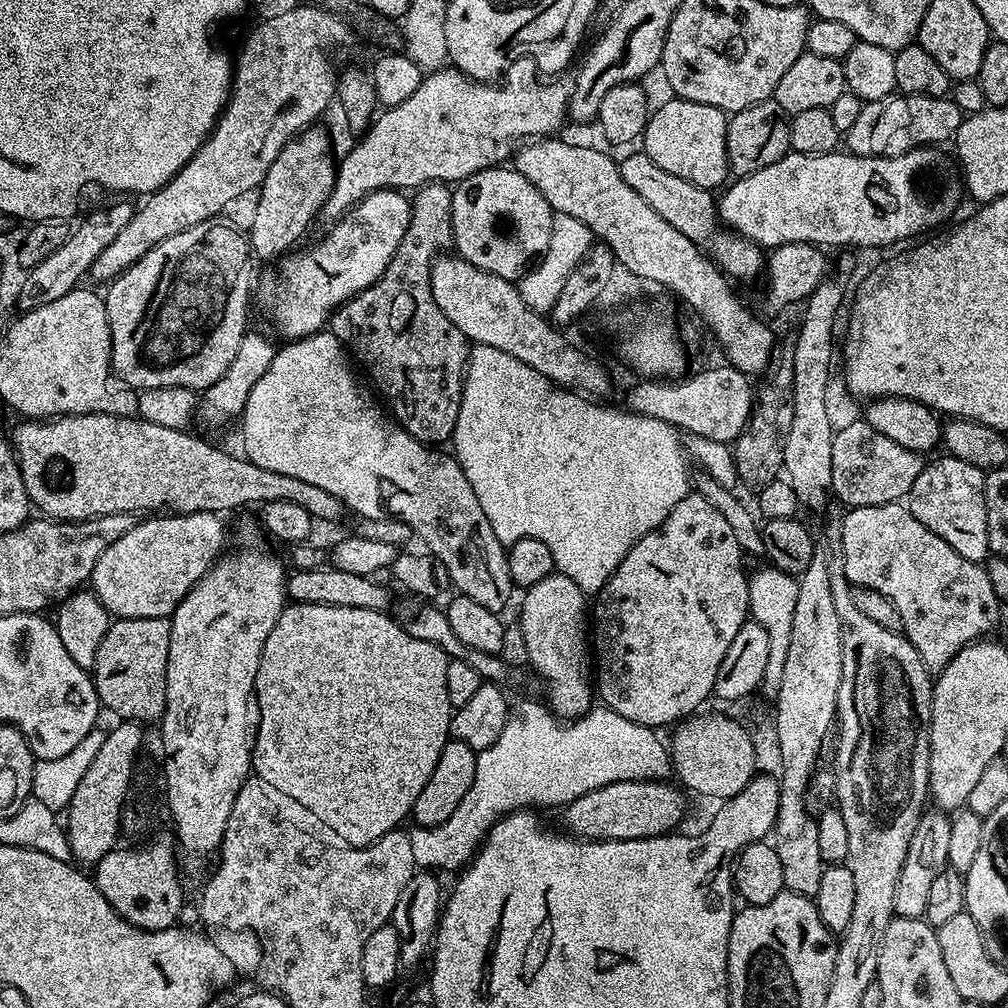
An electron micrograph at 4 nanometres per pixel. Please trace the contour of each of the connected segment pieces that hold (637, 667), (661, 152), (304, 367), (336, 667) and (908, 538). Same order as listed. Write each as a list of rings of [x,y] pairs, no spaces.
[[[689,494],[682,498],[682,502],[678,502],[678,506],[674,506],[674,510],[670,510],[670,514],[660,525],[654,529],[652,532],[646,533],[643,538],[641,538],[634,547],[626,554],[626,558],[622,558],[622,562],[614,570],[614,574],[606,582],[606,586],[602,591],[595,593],[594,603],[590,608],[590,648],[594,653],[594,688],[602,699],[603,707],[609,708],[614,714],[622,714],[622,718],[630,718],[630,722],[638,722],[642,726],[653,730],[660,730],[663,724],[668,724],[667,726],[675,725],[677,722],[693,715],[701,707],[700,703],[703,702],[707,696],[711,697],[713,695],[712,687],[714,686],[714,678],[718,678],[718,666],[722,666],[722,658],[726,658],[726,650],[730,650],[730,642],[734,642],[734,638],[738,635],[738,630],[742,630],[744,621],[749,619],[749,601],[748,601],[748,582],[749,577],[744,572],[743,564],[745,557],[740,551],[738,546],[738,538],[734,538],[734,530],[730,530],[730,522],[726,522],[726,518],[722,518],[722,514],[718,514],[718,510],[714,510],[714,506],[710,506],[710,502],[706,502],[706,498],[699,494]]]
[[[674,98],[649,115],[642,137],[642,151],[658,162],[666,174],[678,174],[678,178],[686,178],[686,182],[694,182],[694,186],[716,190],[730,176],[726,152],[727,129],[728,116],[722,109]]]
[[[321,330],[315,332],[312,336],[301,336],[299,340],[285,343],[285,345],[285,348],[281,347],[277,351],[274,362],[270,362],[270,370],[266,370],[266,374],[262,374],[262,378],[256,383],[254,390],[250,390],[250,398],[244,407],[242,417],[242,423],[244,423],[244,451],[242,452],[246,459],[278,474],[290,475],[292,478],[302,478],[306,482],[310,482],[310,486],[322,486],[322,490],[330,490],[330,494],[334,494],[343,502],[345,509],[352,511],[353,508],[364,520],[382,520],[389,516],[401,520],[404,524],[409,524],[415,539],[417,541],[419,539],[424,540],[423,547],[436,556],[438,562],[442,562],[442,566],[446,566],[451,587],[453,589],[456,587],[455,591],[459,595],[474,598],[474,602],[486,606],[486,610],[497,614],[503,613],[503,608],[507,606],[512,592],[514,593],[506,545],[498,538],[498,534],[494,534],[486,514],[482,511],[482,505],[478,503],[478,498],[474,494],[474,486],[470,486],[470,482],[466,482],[466,474],[462,470],[462,466],[456,461],[455,455],[448,453],[447,456],[446,453],[440,452],[444,450],[439,447],[426,445],[418,438],[411,436],[405,428],[396,423],[391,415],[386,414],[385,409],[379,403],[376,405],[360,389],[360,384],[356,381],[351,366],[348,365],[349,357],[346,355],[346,349],[331,330]]]
[[[289,603],[284,613],[274,622],[274,630],[270,630],[270,638],[266,638],[266,646],[262,650],[262,662],[258,666],[256,686],[254,689],[255,707],[260,707],[260,729],[255,729],[252,744],[252,772],[262,782],[270,782],[270,786],[282,790],[294,802],[302,802],[306,810],[316,815],[316,819],[338,838],[342,838],[355,848],[363,848],[374,843],[387,832],[397,831],[405,819],[409,819],[418,794],[422,794],[422,786],[434,774],[434,766],[438,766],[438,758],[442,746],[450,738],[452,730],[453,707],[450,694],[446,694],[446,666],[449,656],[438,646],[430,642],[422,642],[422,638],[414,638],[399,623],[391,620],[388,612],[374,610],[358,610],[354,606],[326,606],[325,604]]]
[[[903,503],[848,508],[845,513],[844,521],[838,524],[838,542],[844,555],[844,577],[857,588],[869,588],[884,594],[894,604],[902,616],[903,635],[918,650],[929,673],[939,674],[950,658],[958,654],[958,650],[992,634],[1000,620],[1002,601],[996,596],[983,563],[962,558],[950,542],[938,538],[934,530],[922,526],[922,522],[918,522],[918,518],[914,518]]]

